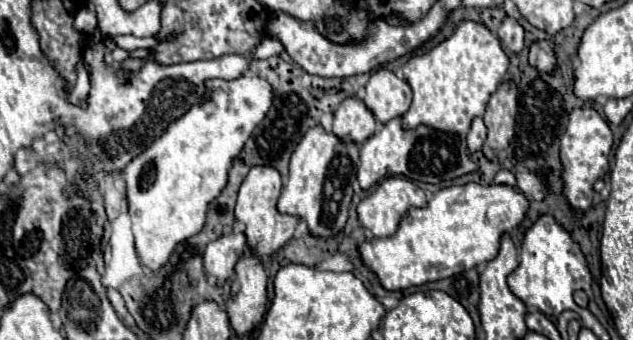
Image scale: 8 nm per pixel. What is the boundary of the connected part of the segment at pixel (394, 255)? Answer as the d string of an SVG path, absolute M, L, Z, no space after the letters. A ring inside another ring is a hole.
M454 185L440 189L428 201L428 207L410 209L394 237L372 239L360 243L364 263L374 271L384 289L400 291L428 281L452 277L496 257L500 239L510 229L518 227L528 211L524 193L510 185Z

